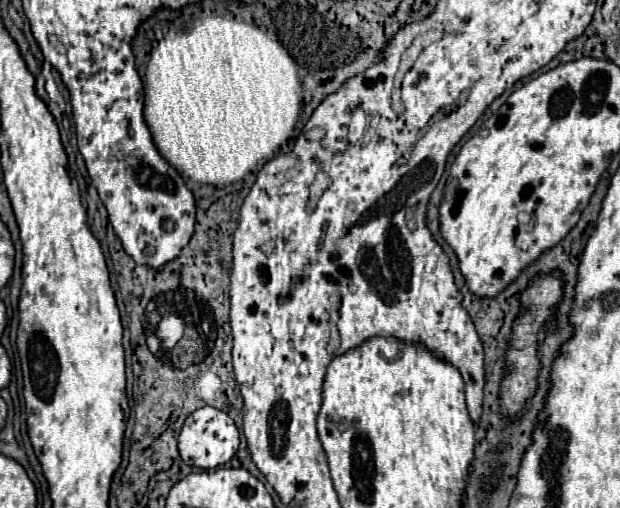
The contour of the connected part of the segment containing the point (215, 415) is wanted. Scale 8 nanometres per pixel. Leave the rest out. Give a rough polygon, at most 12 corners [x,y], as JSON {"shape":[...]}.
{"shape":[[214,407],[188,415],[178,437],[182,461],[210,469],[236,455],[240,435]]}

